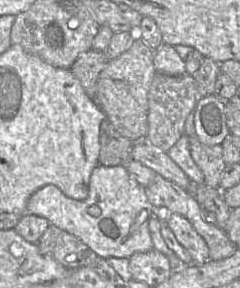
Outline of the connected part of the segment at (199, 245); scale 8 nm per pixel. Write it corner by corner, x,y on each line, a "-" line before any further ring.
172,212
167,217
167,224
178,242
190,254
192,264
203,264
210,259
207,243
185,217

